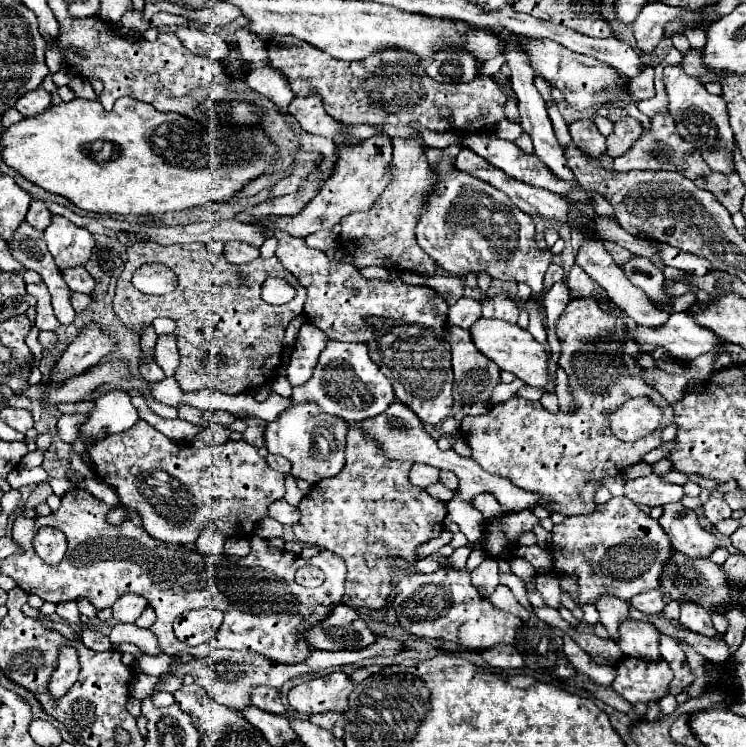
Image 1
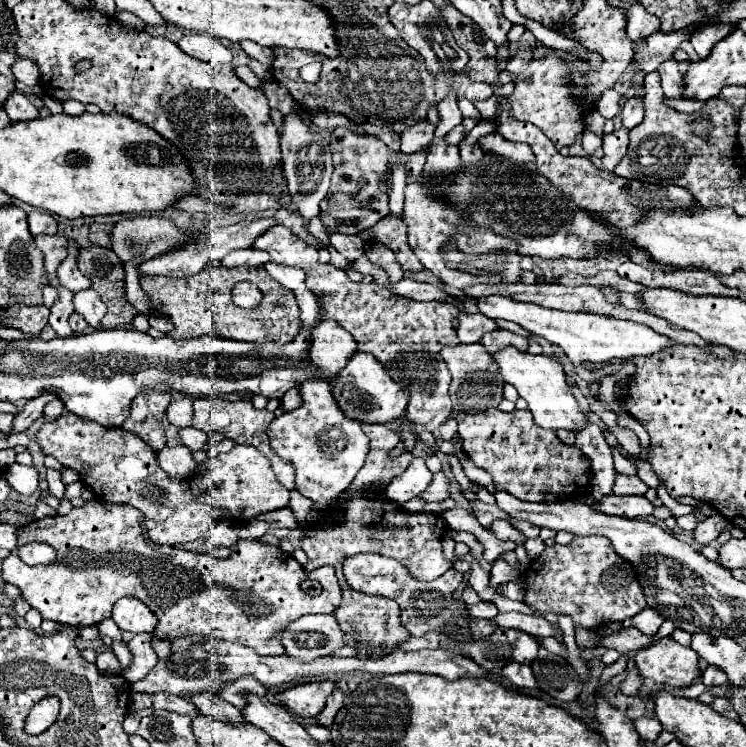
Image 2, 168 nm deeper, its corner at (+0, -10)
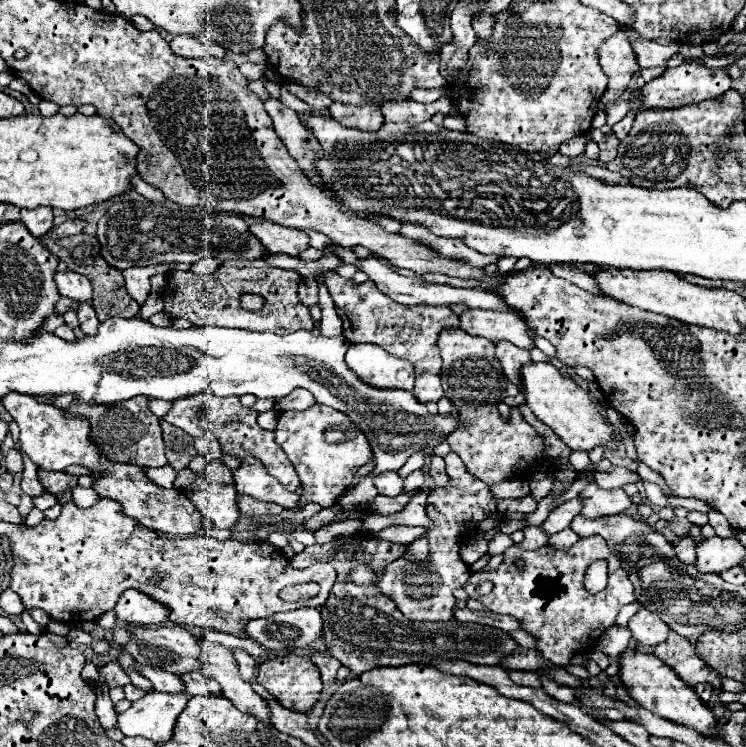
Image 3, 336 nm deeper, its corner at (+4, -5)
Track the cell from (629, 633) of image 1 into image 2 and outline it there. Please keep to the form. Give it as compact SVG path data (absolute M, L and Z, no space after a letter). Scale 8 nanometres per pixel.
M672 637L636 651L634 663L644 679L664 683L668 687L690 685L698 673L698 655L690 647L682 647Z

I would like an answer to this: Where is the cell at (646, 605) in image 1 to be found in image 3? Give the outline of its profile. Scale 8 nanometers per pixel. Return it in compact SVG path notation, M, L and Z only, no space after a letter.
M640 608L628 622L632 638L640 646L656 646L668 638L668 626L662 622L660 616L652 614L646 608Z

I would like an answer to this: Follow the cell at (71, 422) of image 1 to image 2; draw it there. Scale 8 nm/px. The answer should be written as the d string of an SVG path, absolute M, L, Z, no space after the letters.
M72 413L46 423L38 433L38 443L44 453L54 455L64 467L76 469L98 499L140 509L148 537L158 545L182 547L220 521L236 523L240 519L240 525L244 525L262 513L286 507L290 499L288 489L276 481L268 459L250 445L238 445L230 453L206 459L200 465L206 471L196 471L186 479L172 479L158 465L158 453L136 433L104 429Z

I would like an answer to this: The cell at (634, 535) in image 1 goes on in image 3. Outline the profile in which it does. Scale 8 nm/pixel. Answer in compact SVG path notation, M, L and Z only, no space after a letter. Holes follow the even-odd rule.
M600 536L580 538L568 550L556 550L552 546L524 550L514 544L506 550L504 562L496 570L474 572L468 578L464 590L470 598L482 602L486 610L496 614L502 612L516 618L522 630L536 640L538 652L546 660L562 668L568 666L574 654L580 654L586 648L590 648L602 636L602 632L614 624L622 606L636 602L634 586L628 580L626 570L620 566L620 560L610 552L604 538ZM518 558L526 562L524 568L514 566L514 560ZM596 560L608 562L608 588L598 594L590 594L584 588L584 574L586 568ZM482 580L492 580L496 584L488 596L474 594L476 586Z

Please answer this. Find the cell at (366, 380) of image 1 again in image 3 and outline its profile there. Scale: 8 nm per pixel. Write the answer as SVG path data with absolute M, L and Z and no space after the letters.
M350 344L346 364L372 386L388 386L400 390L414 388L414 366L408 360L388 354L376 344Z

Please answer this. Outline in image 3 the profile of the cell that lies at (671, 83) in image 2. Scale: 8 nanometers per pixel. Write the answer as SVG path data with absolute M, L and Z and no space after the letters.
M620 26L620 30L626 30L630 32L628 40L632 42L632 48L636 52L636 60L640 64L640 68L656 68L656 66L666 66L668 58L674 56L678 52L678 44L672 42L668 46L662 46L658 42L652 42L652 40L646 40L644 36L640 36L634 28L630 26Z

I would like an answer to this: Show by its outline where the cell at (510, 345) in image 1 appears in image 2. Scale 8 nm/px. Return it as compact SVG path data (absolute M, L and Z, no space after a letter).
M504 347L492 353L494 363L506 383L512 383L518 389L518 395L528 401L528 409L534 415L534 421L544 429L568 429L576 431L586 423L586 415L580 411L574 395L568 389L564 379L564 369L558 361L546 355L532 355L528 351L518 351L516 347Z

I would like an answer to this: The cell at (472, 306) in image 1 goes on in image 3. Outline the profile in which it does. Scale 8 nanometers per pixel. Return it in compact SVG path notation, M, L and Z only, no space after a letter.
M468 308L460 318L460 328L472 336L488 338L496 342L510 342L518 348L532 350L536 344L528 334L528 326L524 326L524 318L512 310L482 310L482 308Z

